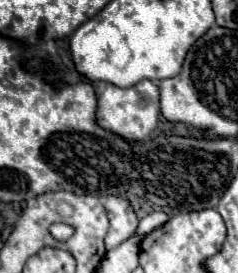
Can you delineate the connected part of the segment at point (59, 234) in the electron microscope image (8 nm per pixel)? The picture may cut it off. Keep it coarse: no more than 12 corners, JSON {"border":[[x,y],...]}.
{"border":[[55,225],[49,227],[51,235],[63,243],[71,237],[69,225]]}

